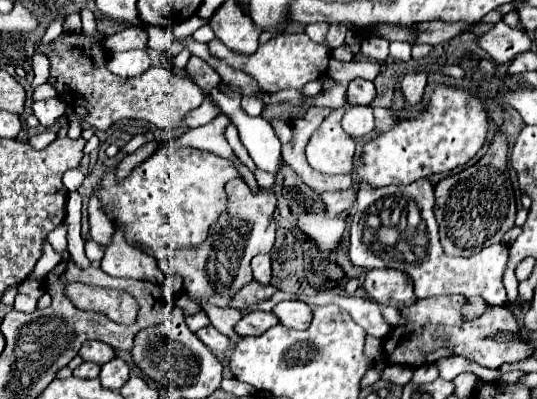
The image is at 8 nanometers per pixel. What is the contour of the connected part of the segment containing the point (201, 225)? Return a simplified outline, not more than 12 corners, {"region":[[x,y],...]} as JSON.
{"region":[[166,145],[100,203],[128,243],[196,247],[226,209],[228,159]]}

